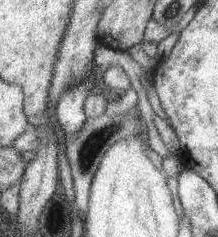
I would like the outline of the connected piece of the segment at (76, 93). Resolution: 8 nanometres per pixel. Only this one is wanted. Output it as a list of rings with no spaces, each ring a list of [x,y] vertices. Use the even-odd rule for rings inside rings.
[[[91,78],[83,84],[72,88],[57,105],[57,118],[68,137],[74,137],[84,129],[88,116],[85,112],[85,101],[90,94]]]

